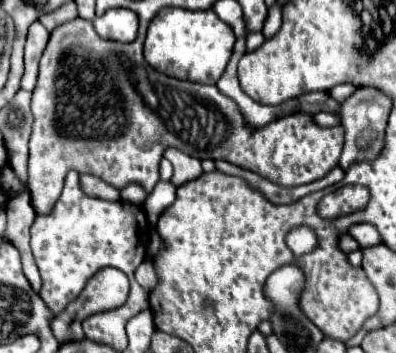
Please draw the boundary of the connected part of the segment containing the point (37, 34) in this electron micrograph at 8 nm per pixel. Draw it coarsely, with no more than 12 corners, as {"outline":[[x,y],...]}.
{"outline":[[34,22],[24,48],[20,86],[32,92],[38,60],[48,44],[48,30]]}

